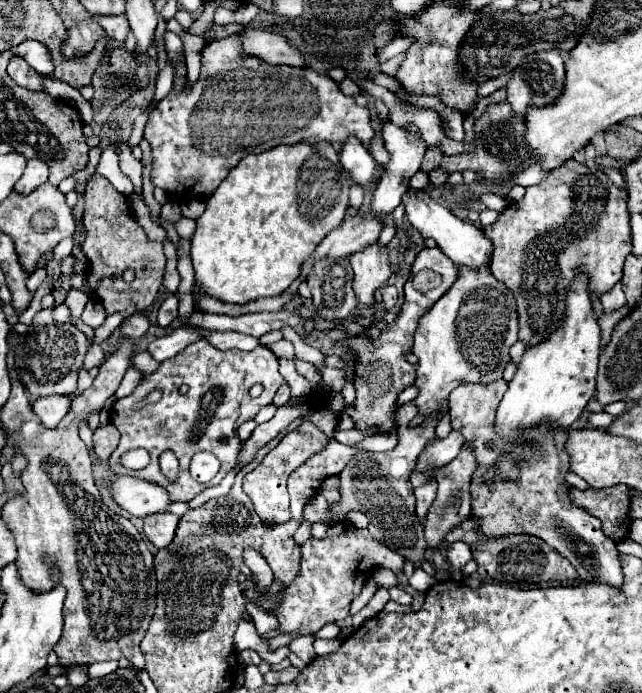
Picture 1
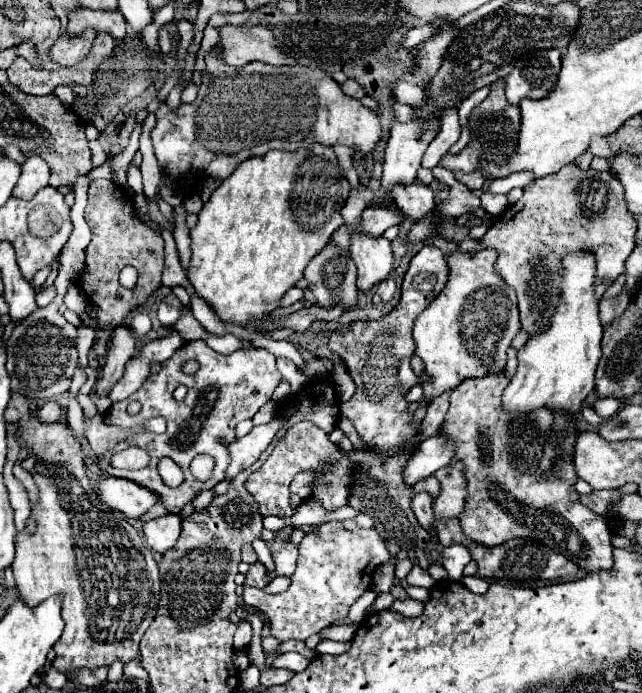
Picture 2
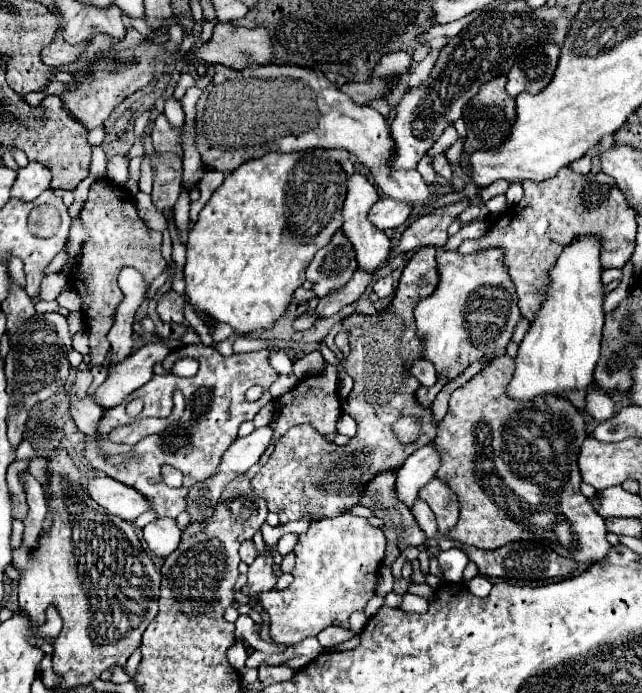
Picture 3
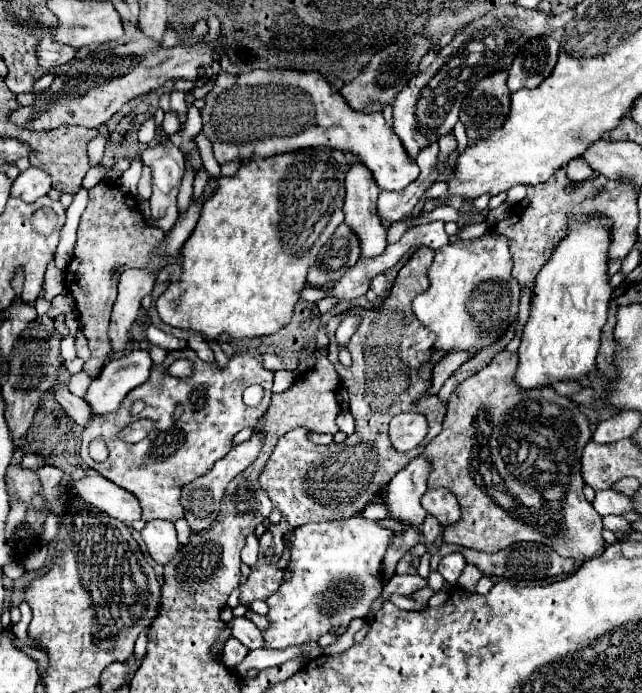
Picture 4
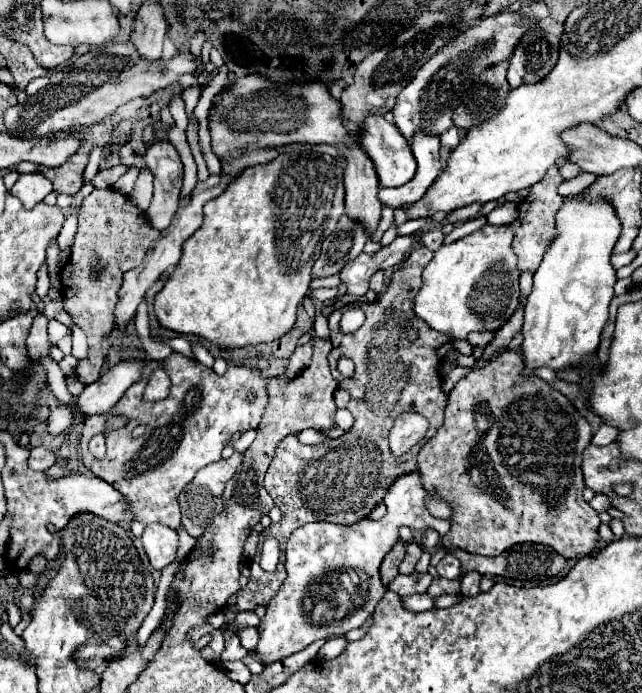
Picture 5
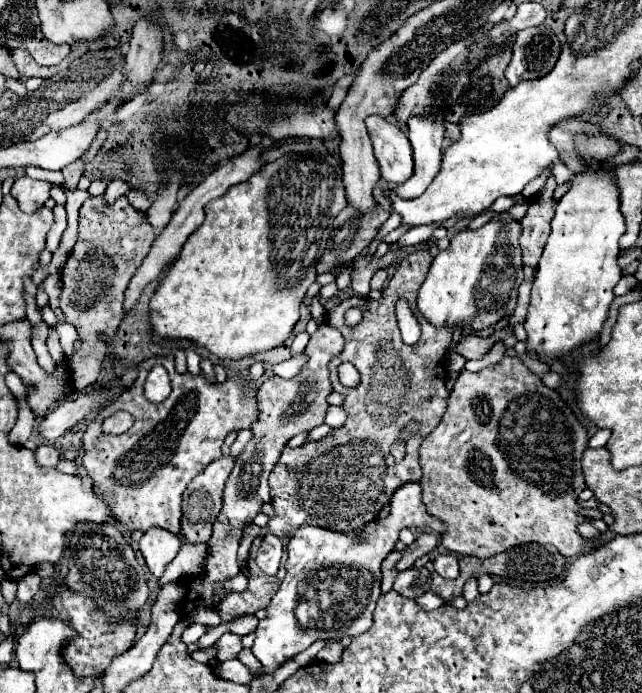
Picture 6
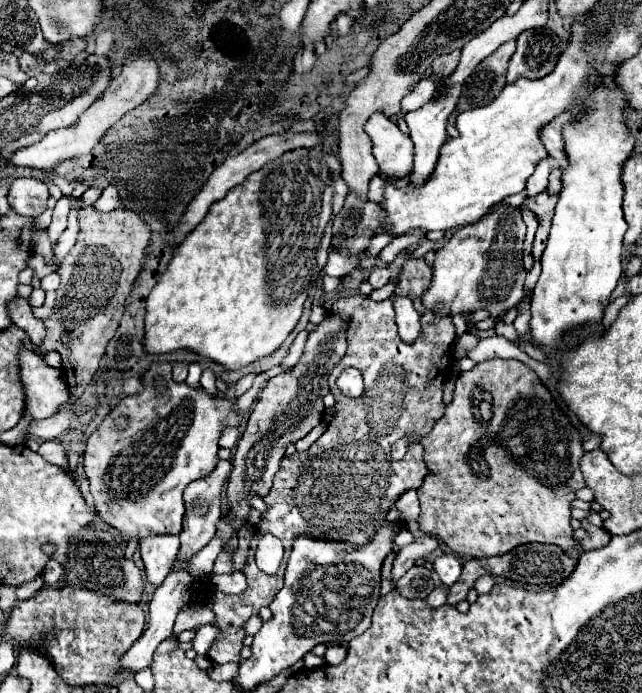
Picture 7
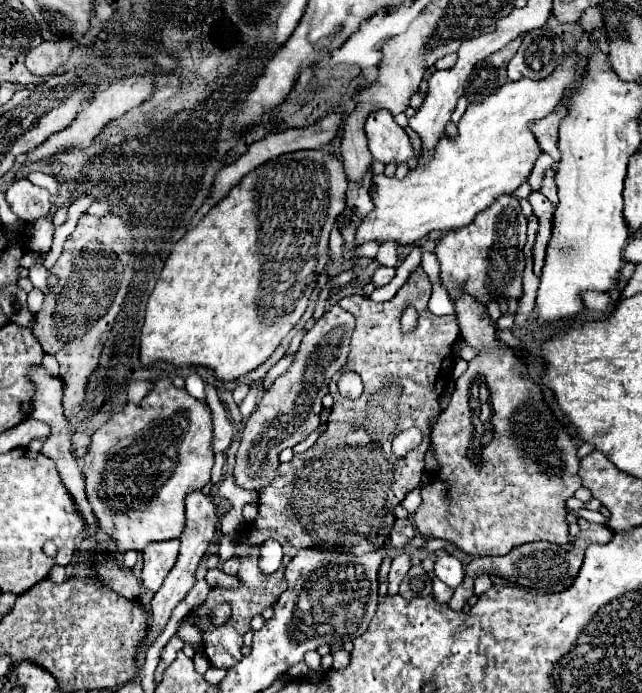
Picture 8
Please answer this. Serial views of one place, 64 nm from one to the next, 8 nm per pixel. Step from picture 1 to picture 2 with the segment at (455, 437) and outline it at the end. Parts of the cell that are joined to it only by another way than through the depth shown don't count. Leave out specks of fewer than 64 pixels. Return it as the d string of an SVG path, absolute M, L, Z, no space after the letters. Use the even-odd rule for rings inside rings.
M432 436L424 440L404 468L404 482L414 486L418 480L432 476L436 470L450 464L454 458L454 448L454 442L446 436Z

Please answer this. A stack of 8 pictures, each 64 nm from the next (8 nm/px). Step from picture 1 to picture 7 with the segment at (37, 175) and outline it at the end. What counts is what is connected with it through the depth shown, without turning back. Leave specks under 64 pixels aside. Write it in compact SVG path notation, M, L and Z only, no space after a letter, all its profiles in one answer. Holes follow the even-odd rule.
M16 178L8 192L8 202L22 216L38 216L46 210L48 186L34 178Z

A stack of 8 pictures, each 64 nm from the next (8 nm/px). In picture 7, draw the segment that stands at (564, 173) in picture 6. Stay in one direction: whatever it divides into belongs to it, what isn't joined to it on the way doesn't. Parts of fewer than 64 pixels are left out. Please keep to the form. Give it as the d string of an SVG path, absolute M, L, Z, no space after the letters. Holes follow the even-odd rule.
M554 166L552 172L550 172L550 184L548 184L548 194L556 194L560 192L562 188L562 168L560 166Z

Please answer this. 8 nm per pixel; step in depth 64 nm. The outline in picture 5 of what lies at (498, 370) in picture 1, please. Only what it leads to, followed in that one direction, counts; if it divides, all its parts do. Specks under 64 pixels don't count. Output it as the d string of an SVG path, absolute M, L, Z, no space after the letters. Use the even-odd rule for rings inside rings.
M484 226L452 244L444 244L436 250L432 262L426 266L422 280L424 286L414 298L414 312L422 318L432 330L438 330L448 338L450 344L458 340L468 340L472 332L496 332L500 330L512 312L518 308L518 270L516 270L516 256L512 252L512 230L506 226Z

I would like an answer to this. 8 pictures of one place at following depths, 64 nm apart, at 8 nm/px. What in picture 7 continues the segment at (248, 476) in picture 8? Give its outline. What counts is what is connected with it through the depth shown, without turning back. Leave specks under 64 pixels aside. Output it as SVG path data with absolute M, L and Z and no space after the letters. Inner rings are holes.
M336 316L324 318L316 330L308 336L308 342L304 346L304 354L300 362L294 366L290 374L274 376L268 380L268 384L258 394L252 414L248 418L244 436L240 438L236 446L236 454L232 458L232 472L226 484L226 498L230 504L228 518L220 520L216 524L216 536L222 540L222 552L218 554L212 572L214 574L232 574L236 572L232 566L234 552L228 552L226 544L234 538L238 538L238 528L244 526L248 520L248 514L252 510L248 502L248 494L254 492L260 498L264 498L272 488L272 478L280 468L280 460L286 452L286 446L290 442L296 442L298 438L304 438L314 426L322 422L324 416L324 402L322 398L330 392L328 388L328 372L334 368L334 364L346 354L346 322Z

